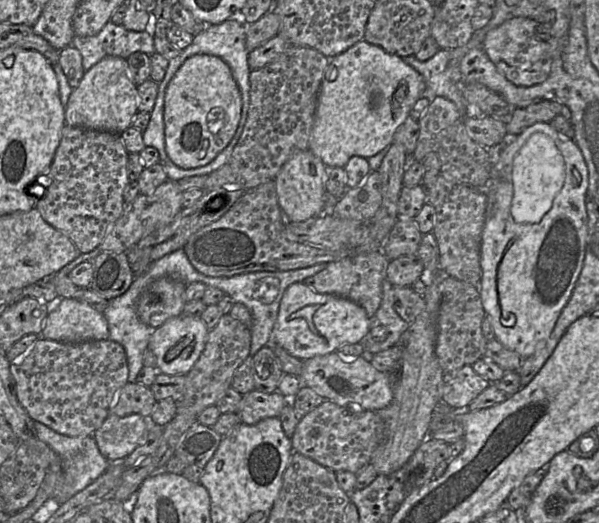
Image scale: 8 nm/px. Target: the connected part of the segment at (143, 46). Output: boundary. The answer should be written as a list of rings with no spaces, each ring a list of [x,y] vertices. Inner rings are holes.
[[[108,21],[94,36],[74,36],[70,45],[82,56],[84,71],[88,71],[106,56],[118,56],[126,59],[134,52],[147,55],[155,53],[154,36],[147,31],[131,31],[122,25]]]

